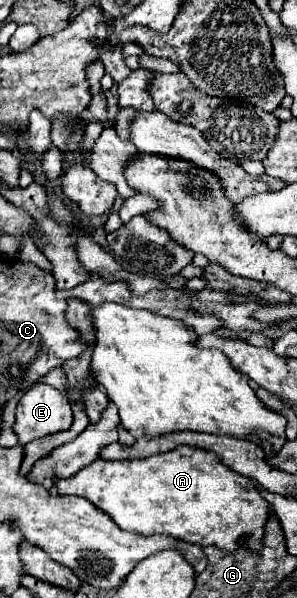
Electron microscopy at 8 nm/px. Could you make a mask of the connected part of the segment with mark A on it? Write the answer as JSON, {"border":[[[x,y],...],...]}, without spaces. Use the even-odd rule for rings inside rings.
{"border":[[[178,446],[172,452],[154,454],[148,458],[134,460],[96,460],[84,470],[76,472],[72,478],[56,480],[60,496],[80,496],[90,500],[98,510],[108,514],[122,530],[136,534],[168,534],[198,546],[216,546],[224,552],[236,552],[244,546],[250,552],[260,552],[264,526],[268,520],[268,502],[260,496],[256,484],[248,478],[242,478],[230,470],[220,458],[206,450],[196,450],[190,446]]]}

